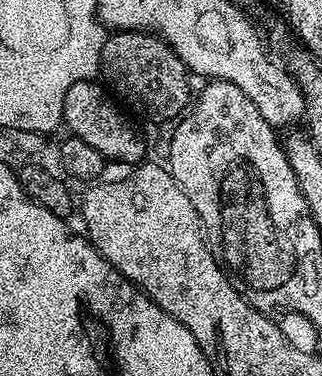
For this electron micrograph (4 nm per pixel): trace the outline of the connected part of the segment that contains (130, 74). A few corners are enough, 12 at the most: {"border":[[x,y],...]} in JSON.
{"border":[[120,30],[99,74],[133,109],[179,116],[187,65],[154,32]]}

